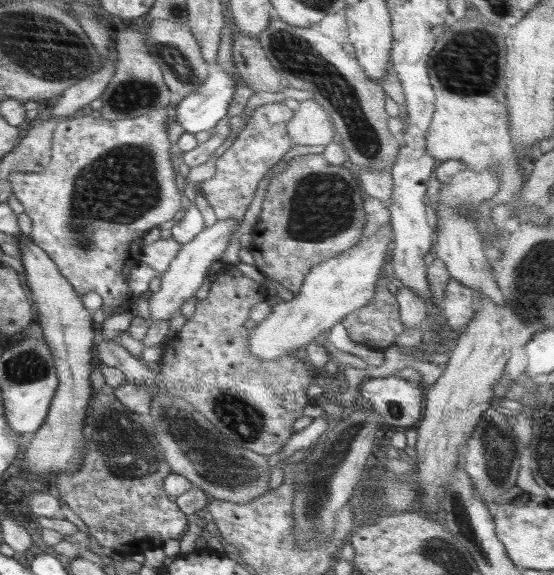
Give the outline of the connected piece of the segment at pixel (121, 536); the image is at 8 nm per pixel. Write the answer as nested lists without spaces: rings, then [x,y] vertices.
[[[97,369],[90,373],[90,382],[92,394],[82,427],[87,450],[83,454],[82,466],[74,472],[59,472],[54,478],[61,500],[87,526],[91,539],[107,552],[114,552],[124,559],[155,547],[163,548],[168,539],[180,540],[188,529],[189,521],[173,500],[169,500],[169,494],[164,490],[164,479],[172,471],[154,436],[150,414],[138,414],[125,407],[116,398],[114,388],[105,382],[103,374]]]

